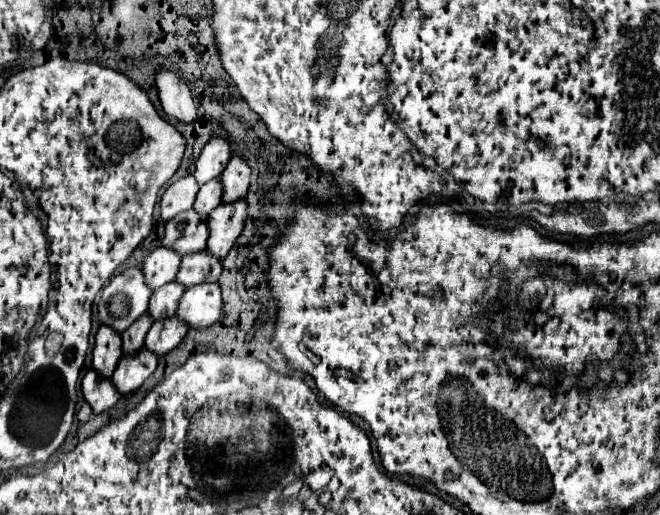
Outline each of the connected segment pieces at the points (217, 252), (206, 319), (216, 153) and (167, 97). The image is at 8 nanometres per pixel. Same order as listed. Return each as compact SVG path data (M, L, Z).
M245 201L231 203L223 207L223 203L209 215L209 239L207 239L207 253L223 261L233 247L235 239L241 235L243 223L247 217Z
M201 283L187 289L179 301L175 315L179 321L195 331L219 323L223 317L221 287L217 283Z
M211 137L209 143L203 147L197 163L195 163L195 179L199 185L207 183L209 179L217 179L227 161L231 159L231 149L229 143L221 137Z
M163 69L157 73L155 83L159 89L161 107L171 119L177 119L181 123L193 123L197 119L195 103L185 81L181 81L175 73Z

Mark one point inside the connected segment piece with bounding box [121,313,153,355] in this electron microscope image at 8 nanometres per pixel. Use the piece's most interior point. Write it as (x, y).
(132, 339)

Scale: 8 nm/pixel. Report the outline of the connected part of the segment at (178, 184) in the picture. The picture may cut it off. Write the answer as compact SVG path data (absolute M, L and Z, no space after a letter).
M187 175L183 179L177 179L175 183L171 183L167 187L167 191L161 197L161 219L169 221L173 219L177 213L189 211L193 207L195 195L199 191L199 185L195 183L193 175Z

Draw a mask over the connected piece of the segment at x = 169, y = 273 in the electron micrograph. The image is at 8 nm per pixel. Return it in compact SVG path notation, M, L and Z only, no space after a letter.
M157 247L143 263L143 275L145 275L145 285L151 291L157 291L165 283L173 281L177 271L179 271L181 257L175 255L175 251Z

